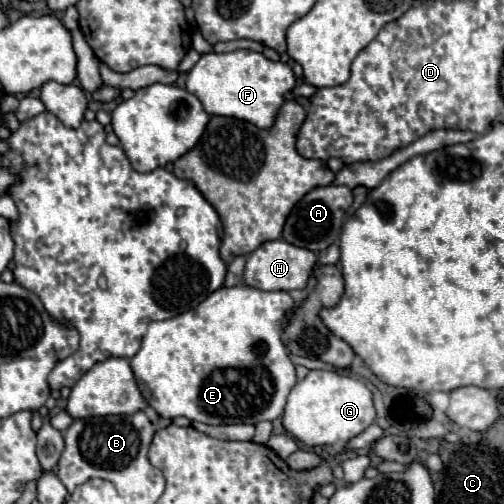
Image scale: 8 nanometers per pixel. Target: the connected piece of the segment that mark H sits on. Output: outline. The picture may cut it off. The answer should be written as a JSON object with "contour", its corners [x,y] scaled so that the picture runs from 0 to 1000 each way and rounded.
{"contour":[[[544,476],[544,480],[524,480],[492,508],[484,552],[488,563],[500,563],[504,571],[516,575],[571,575],[571,579],[599,575],[623,528],[627,528],[627,504],[619,496],[571,484],[567,476]]]}

